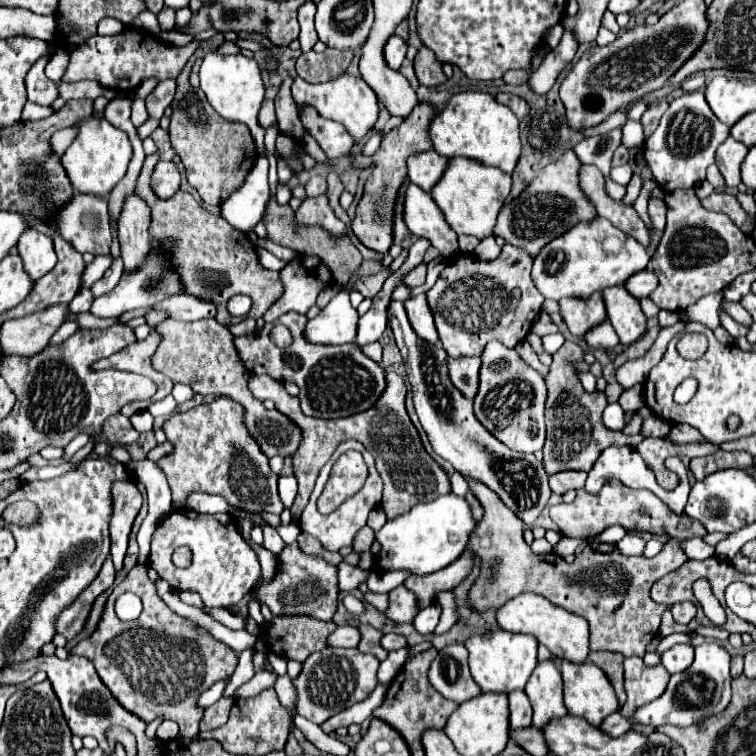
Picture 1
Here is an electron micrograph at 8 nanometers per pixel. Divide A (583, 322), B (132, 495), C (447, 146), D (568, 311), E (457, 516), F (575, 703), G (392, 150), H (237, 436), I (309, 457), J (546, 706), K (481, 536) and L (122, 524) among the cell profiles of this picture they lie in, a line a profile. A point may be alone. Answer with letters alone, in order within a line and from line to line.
A D
B L
C
E
F
G
H
I
J
K

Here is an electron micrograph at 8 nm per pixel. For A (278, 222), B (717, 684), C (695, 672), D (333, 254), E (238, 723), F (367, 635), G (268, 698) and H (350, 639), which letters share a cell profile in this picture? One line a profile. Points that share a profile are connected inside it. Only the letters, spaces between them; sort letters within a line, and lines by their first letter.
A D
B C
E G
F
H

